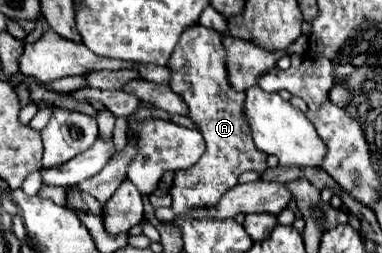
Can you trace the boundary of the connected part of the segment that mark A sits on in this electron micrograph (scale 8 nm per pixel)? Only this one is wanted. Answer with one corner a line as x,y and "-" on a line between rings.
189,27
181,35
167,63
171,71
171,89
189,105
189,117
199,125
207,143
205,153
193,167
175,171
175,181
171,187
171,207
179,211
179,215
183,215
183,211
189,211
191,207
215,205
217,199
223,197
223,193
237,185
241,173
267,169
267,155
259,151
251,139
251,129
243,111
245,93
231,89
227,83
227,69
223,67
225,51
221,39
223,37
217,31
211,31
207,27

